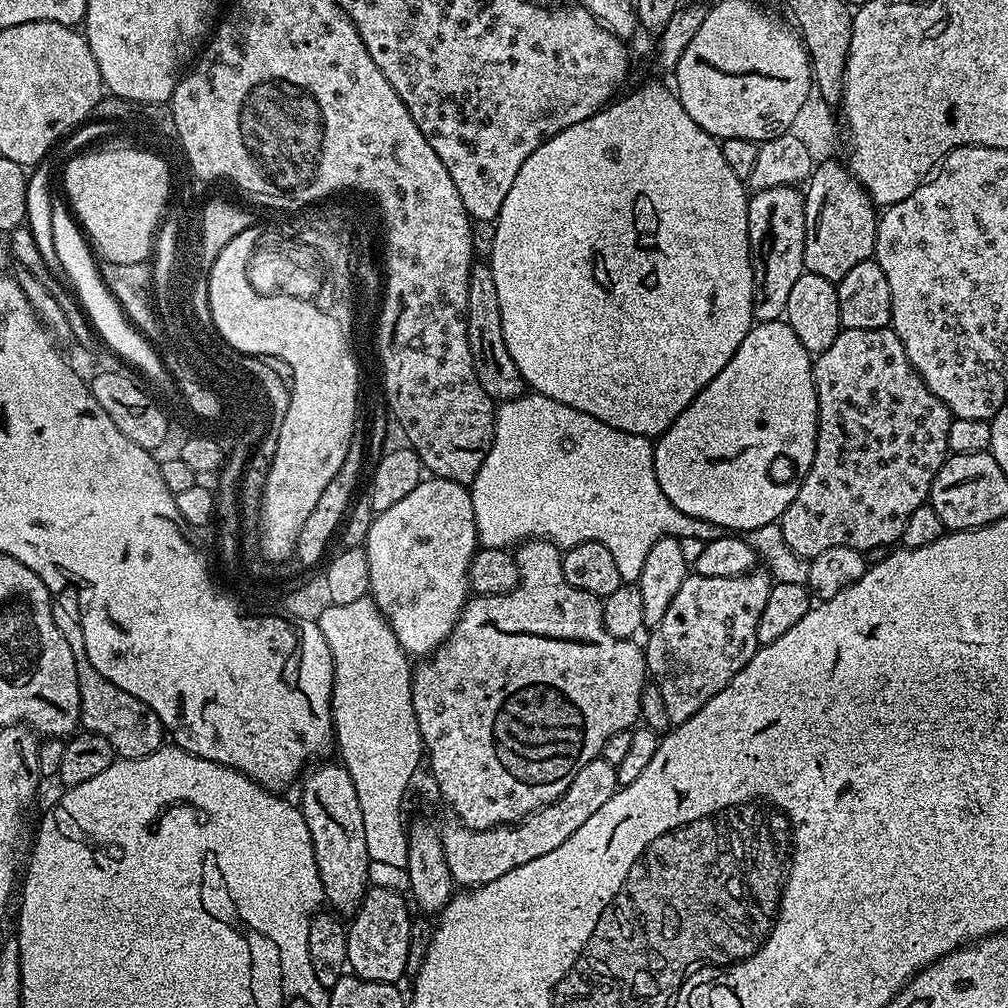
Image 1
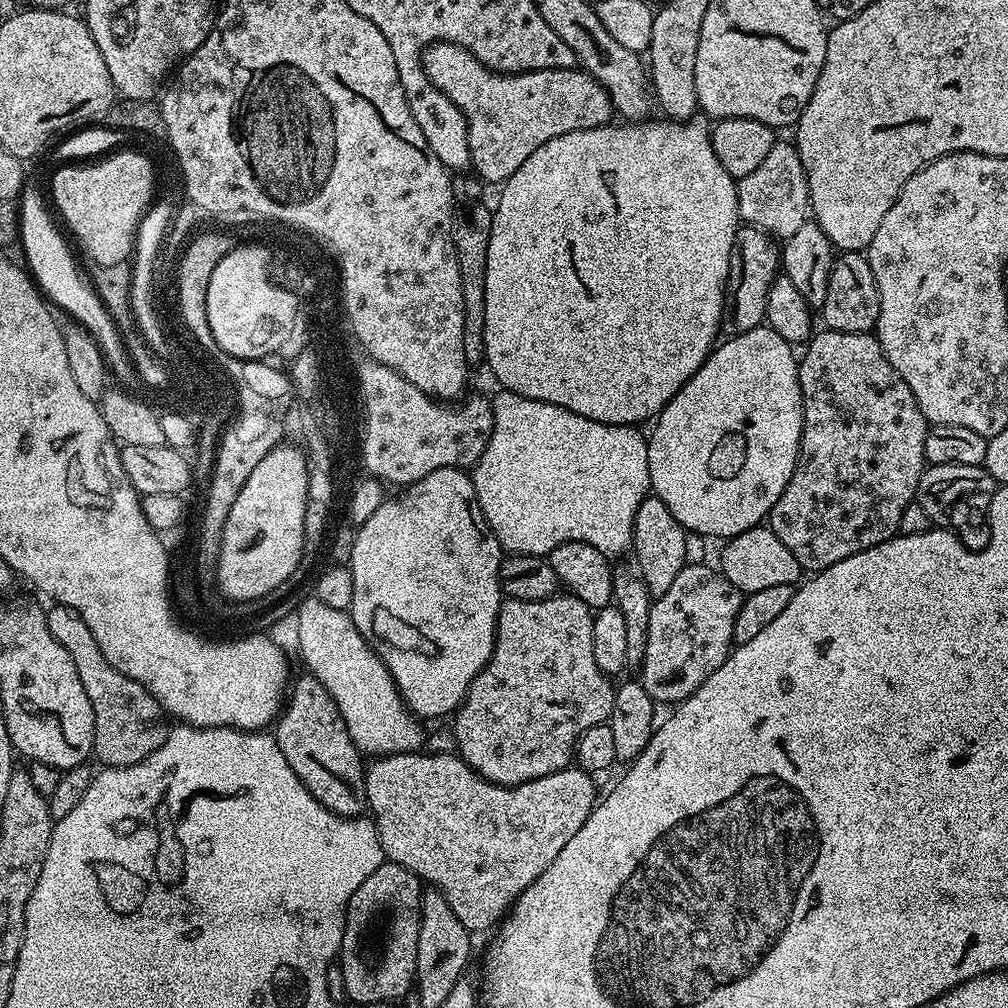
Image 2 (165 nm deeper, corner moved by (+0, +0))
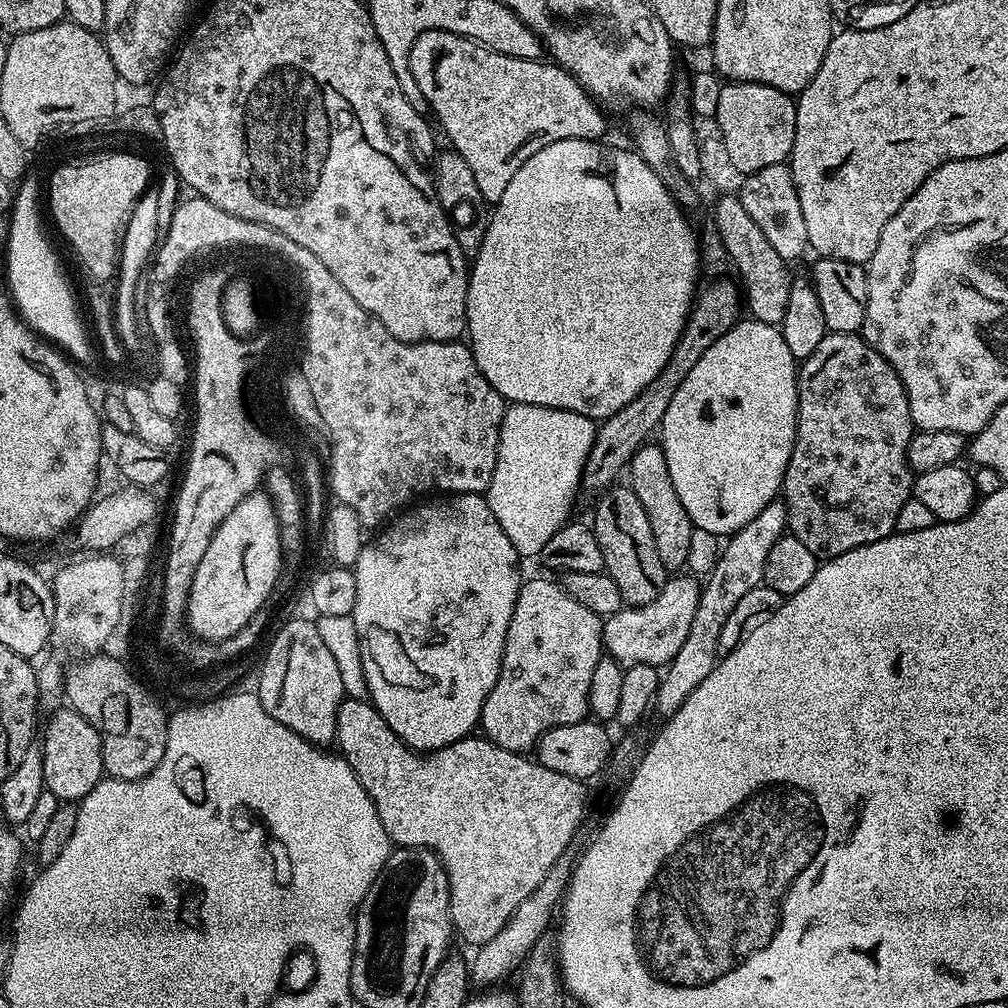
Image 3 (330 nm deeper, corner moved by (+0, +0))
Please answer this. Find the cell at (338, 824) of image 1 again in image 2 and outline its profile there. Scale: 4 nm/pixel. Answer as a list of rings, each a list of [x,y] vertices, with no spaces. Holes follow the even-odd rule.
[[[311,674],[303,675],[291,681],[280,715],[274,721],[278,750],[282,750],[294,774],[298,774],[306,790],[322,806],[339,816],[361,815],[368,802],[364,789],[365,765],[360,764],[362,753],[354,746],[346,722],[342,722],[342,714],[338,714],[338,706],[334,706],[334,698],[330,698],[326,686]]]

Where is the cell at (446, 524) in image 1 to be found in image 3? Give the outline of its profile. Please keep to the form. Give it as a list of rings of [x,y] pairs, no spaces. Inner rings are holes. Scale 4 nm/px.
[[[457,492],[445,495],[443,498],[429,500],[432,500],[429,504],[417,503],[401,511],[387,527],[373,535],[377,535],[373,540],[371,537],[365,543],[354,565],[356,597],[351,615],[354,626],[358,630],[358,642],[362,650],[362,670],[366,674],[370,702],[376,707],[376,712],[382,714],[386,726],[394,730],[394,734],[403,742],[404,747],[412,749],[417,754],[433,752],[442,746],[458,742],[479,725],[482,706],[490,690],[494,690],[494,682],[498,682],[500,677],[506,630],[510,626],[510,618],[514,614],[514,606],[522,583],[522,575],[520,576],[522,557],[510,542],[510,538],[506,538],[502,526],[498,526],[498,518],[494,518],[494,510],[490,510],[487,499],[481,493]]]

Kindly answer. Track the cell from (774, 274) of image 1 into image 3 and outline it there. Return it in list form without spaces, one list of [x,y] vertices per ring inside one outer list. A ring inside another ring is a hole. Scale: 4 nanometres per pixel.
[[[709,279],[709,284],[697,291],[692,309],[688,311],[688,320],[684,323],[684,332],[674,346],[674,354],[670,354],[670,362],[662,366],[662,372],[634,398],[634,402],[626,402],[618,414],[606,418],[597,427],[592,449],[580,476],[581,493],[599,494],[617,483],[616,475],[627,469],[640,445],[649,443],[651,436],[648,435],[659,429],[666,406],[670,406],[670,398],[674,398],[674,390],[684,381],[686,374],[690,374],[694,362],[698,362],[698,358],[706,354],[706,350],[710,350],[710,346],[714,346],[714,342],[718,342],[718,338],[722,338],[722,334],[726,334],[726,330],[733,328],[736,321],[741,319],[742,289],[735,279],[728,279]]]

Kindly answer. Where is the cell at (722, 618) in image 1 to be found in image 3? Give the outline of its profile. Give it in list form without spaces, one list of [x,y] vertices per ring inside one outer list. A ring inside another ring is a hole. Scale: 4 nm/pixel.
[[[688,574],[673,575],[665,580],[654,602],[646,602],[637,608],[624,606],[607,617],[602,624],[603,651],[624,668],[649,664],[651,668],[659,669],[668,665],[674,654],[678,654],[682,642],[686,642],[686,634],[690,634],[690,622],[694,622],[694,610],[698,610],[701,585],[695,582]]]

